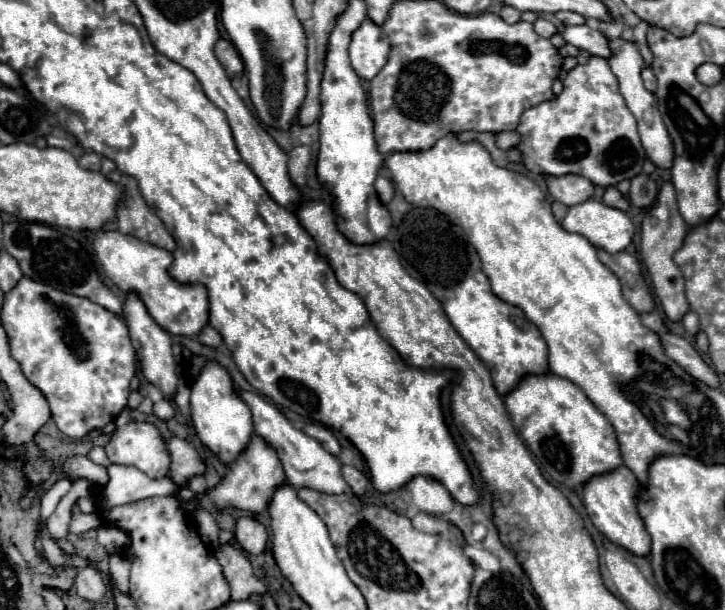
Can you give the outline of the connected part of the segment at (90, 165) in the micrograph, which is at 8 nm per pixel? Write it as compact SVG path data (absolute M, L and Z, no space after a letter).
M86 152L86 154L80 156L78 164L80 164L82 168L86 168L86 170L100 170L100 166L102 166L102 156L96 154L96 152Z

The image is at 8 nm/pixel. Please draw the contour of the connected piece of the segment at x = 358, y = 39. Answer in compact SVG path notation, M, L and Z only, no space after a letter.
M364 20L350 42L350 62L362 80L372 80L388 60L390 40L372 20Z

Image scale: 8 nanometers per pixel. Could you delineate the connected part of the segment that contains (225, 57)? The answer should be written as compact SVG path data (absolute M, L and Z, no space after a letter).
M218 40L216 42L216 58L226 68L226 72L230 72L230 74L242 74L242 70L244 70L242 58L240 58L238 50L234 48L234 44L230 44L228 40Z

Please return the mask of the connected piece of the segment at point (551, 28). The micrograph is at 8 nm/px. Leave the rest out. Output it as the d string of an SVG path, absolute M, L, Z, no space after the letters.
M538 18L534 22L534 30L542 36L542 38L552 38L556 34L556 26L550 22L550 20L544 20L544 18Z

